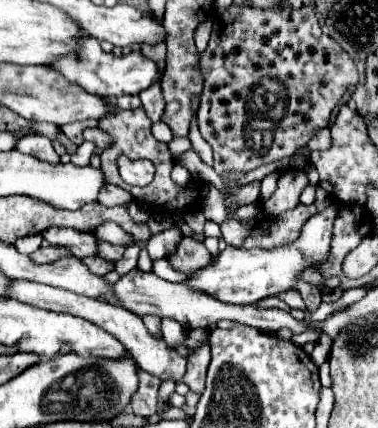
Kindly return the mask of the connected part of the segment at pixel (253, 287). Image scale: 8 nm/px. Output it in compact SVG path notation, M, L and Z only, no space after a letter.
M332 203L324 213L316 213L310 217L304 227L300 237L284 247L274 247L274 249L236 249L236 247L226 247L218 261L214 265L208 265L206 269L200 269L188 277L188 285L194 289L200 289L224 303L234 303L234 305L250 305L258 303L266 297L280 295L284 291L298 291L308 305L310 311L314 311L320 305L322 297L322 287L308 283L302 279L302 271L308 267L318 269L320 263L328 261L330 257L330 241L332 241L332 223L336 217L338 205Z

